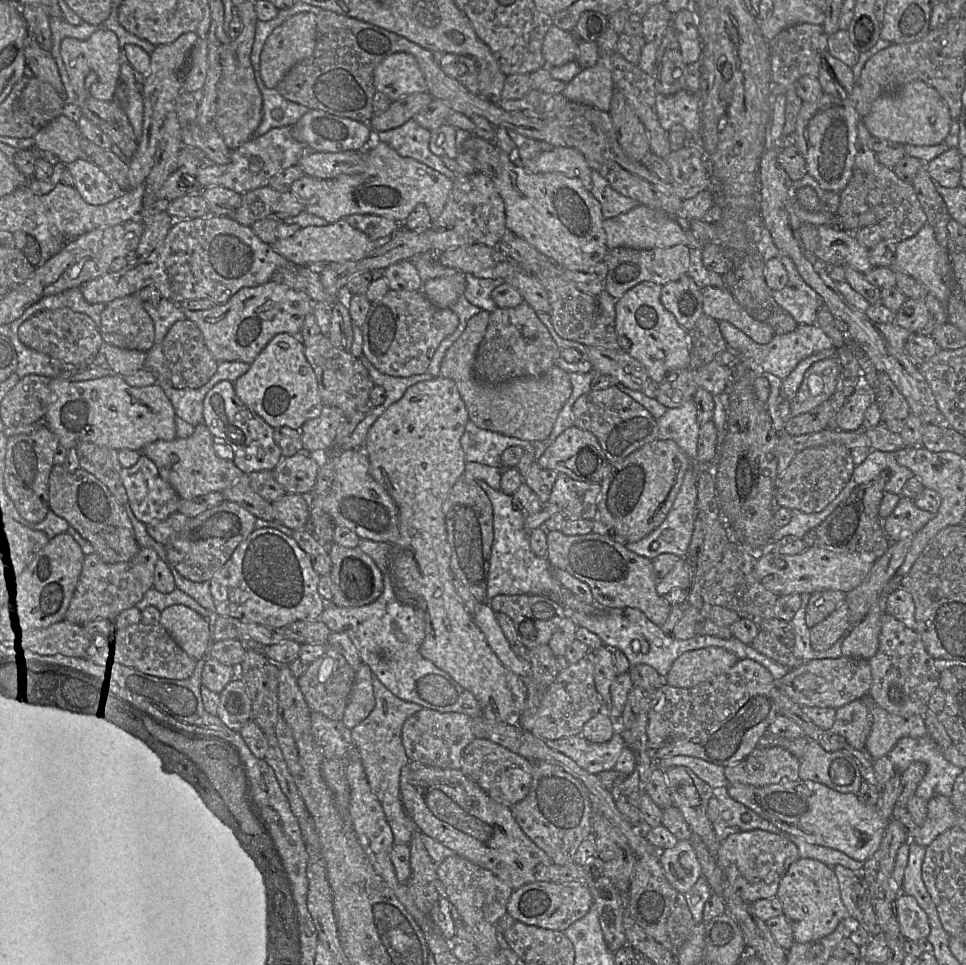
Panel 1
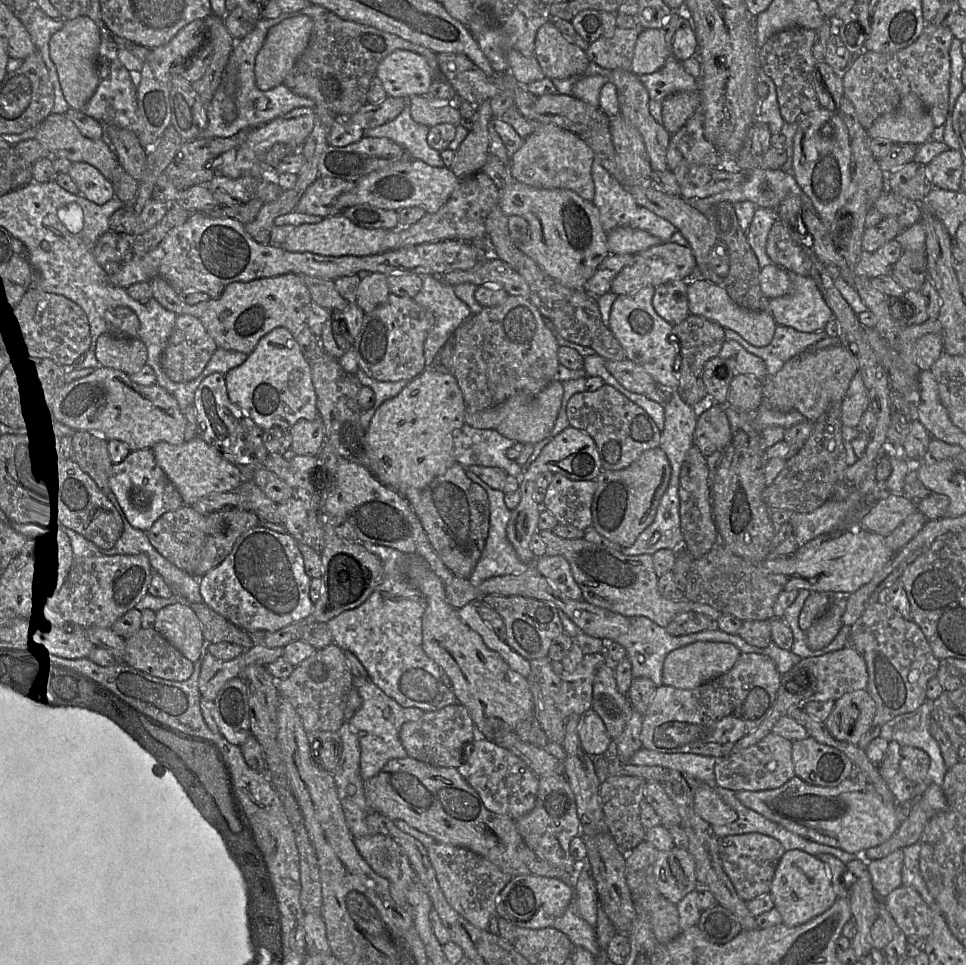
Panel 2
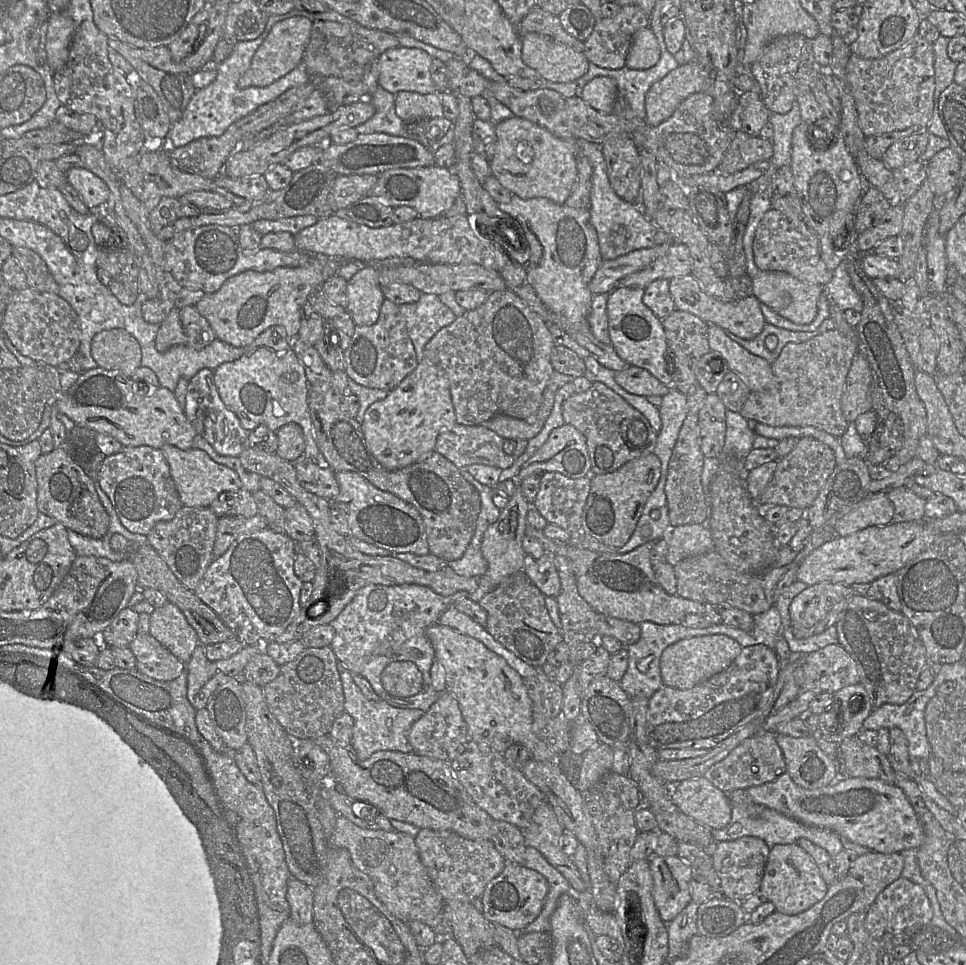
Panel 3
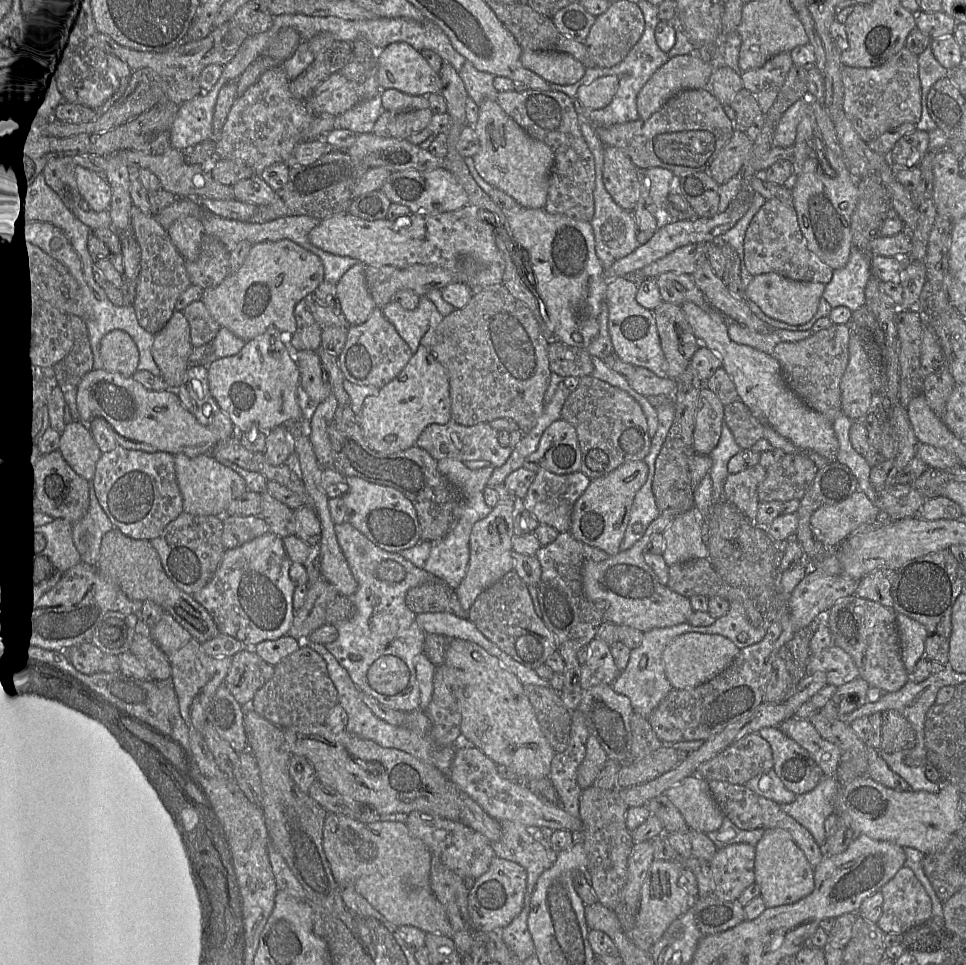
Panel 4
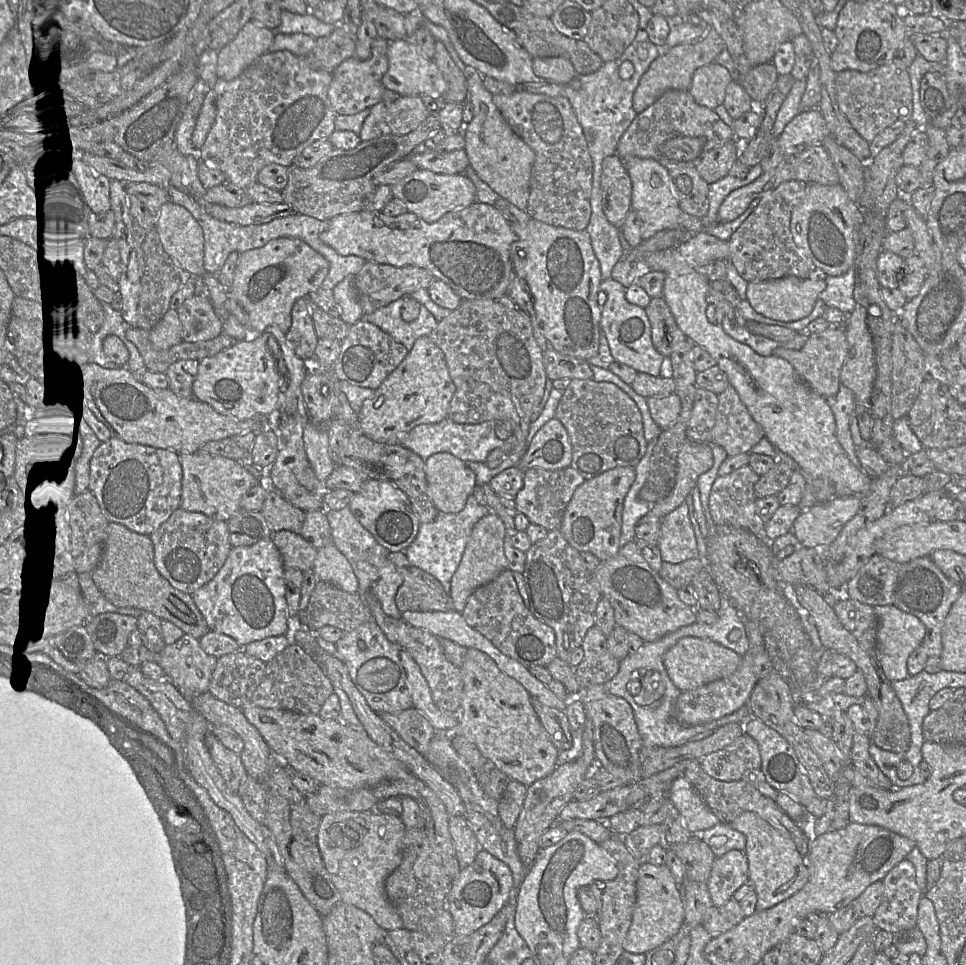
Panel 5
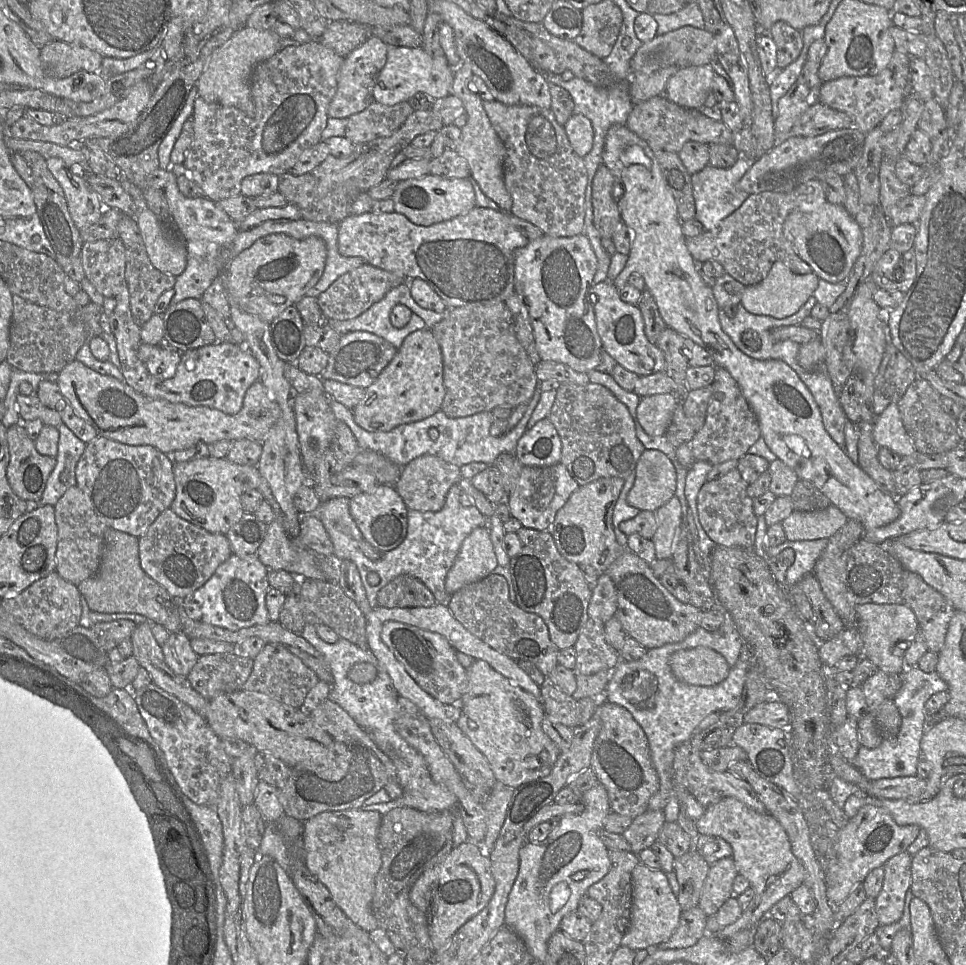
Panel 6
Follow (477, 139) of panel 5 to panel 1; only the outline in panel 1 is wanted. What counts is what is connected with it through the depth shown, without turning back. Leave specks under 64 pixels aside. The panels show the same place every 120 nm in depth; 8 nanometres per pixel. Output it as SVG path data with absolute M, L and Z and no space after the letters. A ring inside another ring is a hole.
M552 147L520 166L528 173L560 173L578 179L588 192L592 189L592 170L582 153L574 148Z

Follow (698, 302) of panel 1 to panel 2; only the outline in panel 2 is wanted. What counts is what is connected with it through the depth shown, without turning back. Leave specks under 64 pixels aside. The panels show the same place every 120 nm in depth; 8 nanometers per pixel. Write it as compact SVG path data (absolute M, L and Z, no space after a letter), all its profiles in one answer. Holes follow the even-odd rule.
M673 280L655 287L652 304L657 314L673 326L689 315L688 280Z

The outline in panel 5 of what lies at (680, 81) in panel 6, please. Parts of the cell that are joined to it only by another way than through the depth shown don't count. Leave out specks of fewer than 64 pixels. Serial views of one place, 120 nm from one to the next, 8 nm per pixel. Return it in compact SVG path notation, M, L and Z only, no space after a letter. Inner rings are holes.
M713 62L695 70L688 91L696 103L714 109L723 104L726 88L732 80L727 68Z

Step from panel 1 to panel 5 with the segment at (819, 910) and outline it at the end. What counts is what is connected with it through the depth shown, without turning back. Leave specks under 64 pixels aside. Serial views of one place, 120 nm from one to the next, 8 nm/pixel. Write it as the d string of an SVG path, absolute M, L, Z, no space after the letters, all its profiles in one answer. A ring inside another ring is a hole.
M745 811L730 824L746 837L744 853L748 861L749 880L757 895L756 912L774 907L797 893L809 880L806 860L793 840L772 827L754 812Z

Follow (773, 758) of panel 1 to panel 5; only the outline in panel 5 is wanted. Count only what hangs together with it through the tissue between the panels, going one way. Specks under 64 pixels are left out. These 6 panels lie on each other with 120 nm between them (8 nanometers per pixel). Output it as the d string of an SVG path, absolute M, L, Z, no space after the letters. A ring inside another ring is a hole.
M743 733L730 745L704 756L700 764L717 780L736 781L746 770L760 769L761 756L757 742Z

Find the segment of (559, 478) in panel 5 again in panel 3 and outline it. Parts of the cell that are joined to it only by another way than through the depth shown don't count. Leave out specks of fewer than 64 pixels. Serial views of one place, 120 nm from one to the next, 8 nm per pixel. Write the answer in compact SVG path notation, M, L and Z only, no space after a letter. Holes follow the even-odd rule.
M545 472L531 507L536 508L548 523L571 534L580 534L591 478L592 475L574 479L558 472Z

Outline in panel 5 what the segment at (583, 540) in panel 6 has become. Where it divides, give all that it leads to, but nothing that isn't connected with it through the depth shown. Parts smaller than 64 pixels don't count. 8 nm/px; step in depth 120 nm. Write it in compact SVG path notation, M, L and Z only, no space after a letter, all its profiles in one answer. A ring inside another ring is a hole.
M616 467L585 480L573 493L559 527L567 542L579 552L591 552L601 561L614 557L620 547L622 511L627 492L636 477L635 468Z

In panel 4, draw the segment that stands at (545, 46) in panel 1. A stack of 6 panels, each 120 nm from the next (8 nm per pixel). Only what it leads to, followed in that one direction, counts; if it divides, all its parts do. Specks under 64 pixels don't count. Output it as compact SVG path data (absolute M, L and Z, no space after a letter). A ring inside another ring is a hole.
M522 50L522 65L548 83L571 85L579 81L586 68L572 55L557 51Z

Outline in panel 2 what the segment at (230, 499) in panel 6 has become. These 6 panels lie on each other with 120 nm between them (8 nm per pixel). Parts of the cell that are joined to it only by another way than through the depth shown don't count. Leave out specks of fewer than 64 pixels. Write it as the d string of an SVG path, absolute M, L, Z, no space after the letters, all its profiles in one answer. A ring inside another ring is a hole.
M200 435L179 445L160 441L151 449L156 462L176 487L185 505L192 506L210 494L236 490L242 483L242 474L238 467L221 457Z

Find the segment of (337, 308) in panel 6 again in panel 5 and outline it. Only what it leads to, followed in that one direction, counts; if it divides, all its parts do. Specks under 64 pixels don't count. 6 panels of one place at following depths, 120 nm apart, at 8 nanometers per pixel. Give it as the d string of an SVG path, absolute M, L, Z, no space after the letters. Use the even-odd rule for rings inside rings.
M369 261L353 278L365 315L417 290L428 289L436 279L417 266L395 267Z

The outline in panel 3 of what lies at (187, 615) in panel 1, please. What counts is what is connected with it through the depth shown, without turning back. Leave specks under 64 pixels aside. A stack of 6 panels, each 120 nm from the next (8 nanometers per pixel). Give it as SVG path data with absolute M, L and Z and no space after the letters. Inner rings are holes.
M171 602L151 613L149 633L184 664L190 661L195 647L200 644L195 629Z

